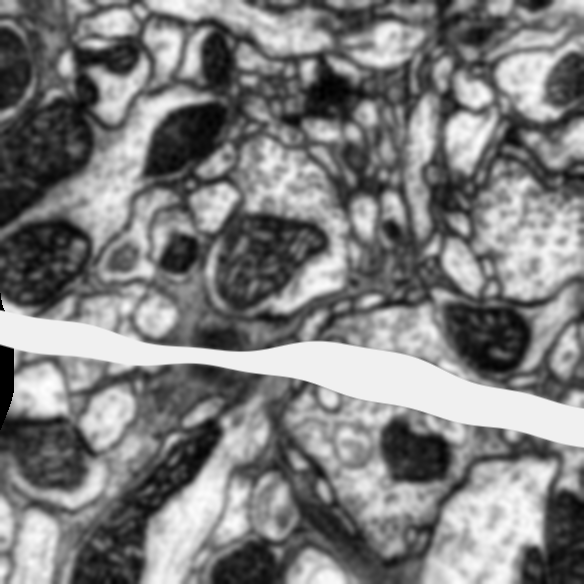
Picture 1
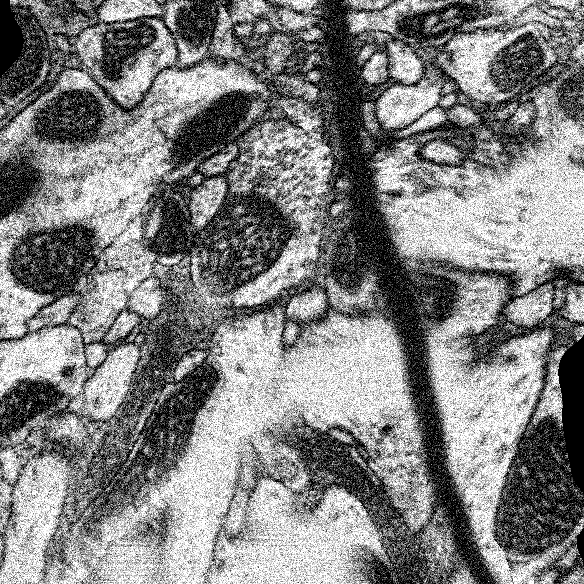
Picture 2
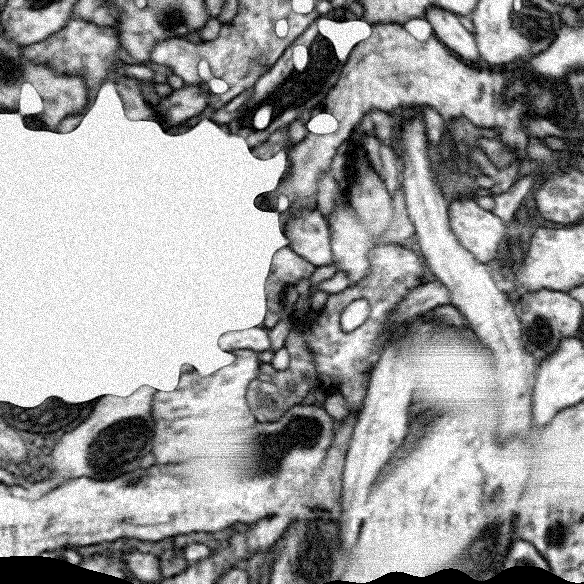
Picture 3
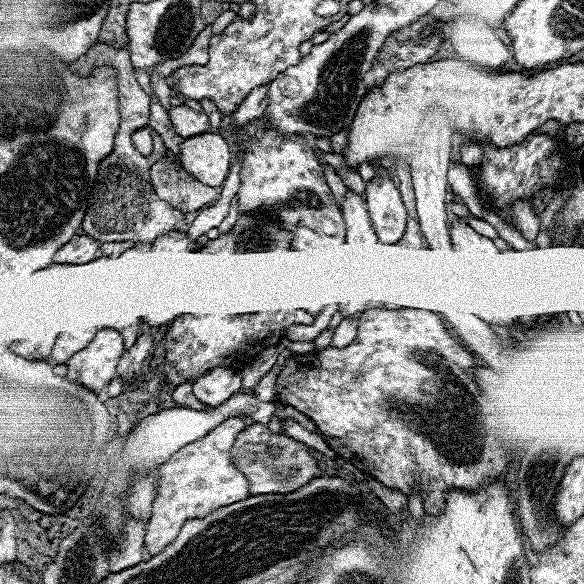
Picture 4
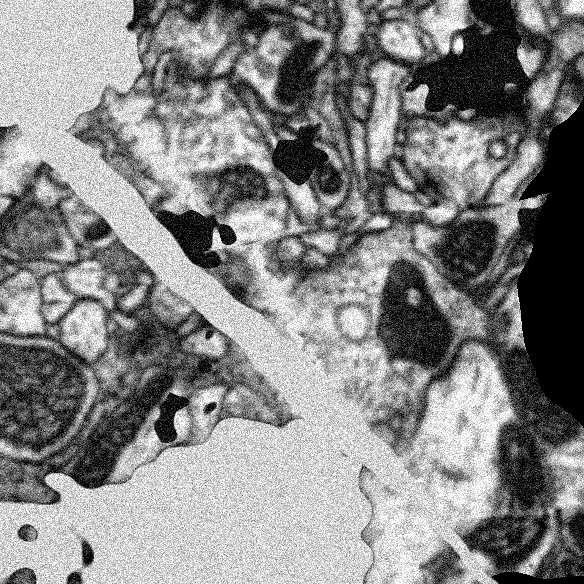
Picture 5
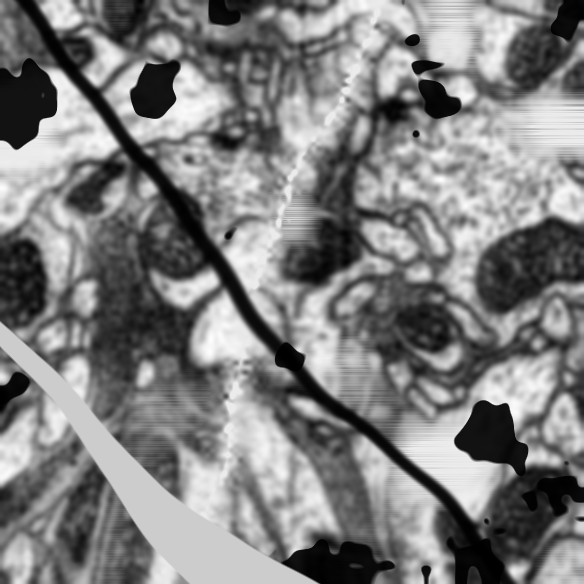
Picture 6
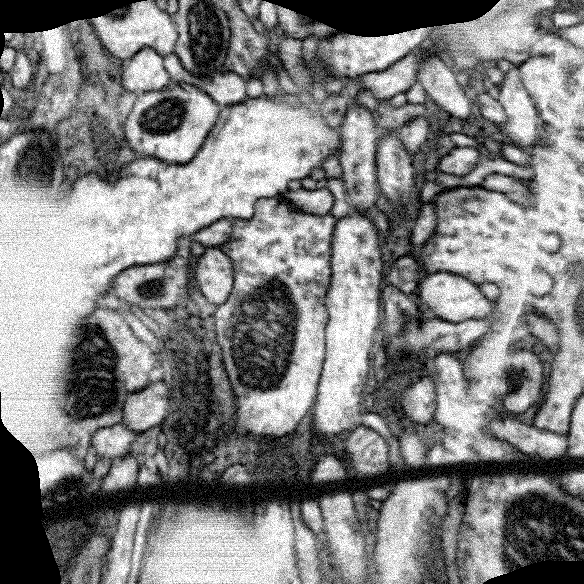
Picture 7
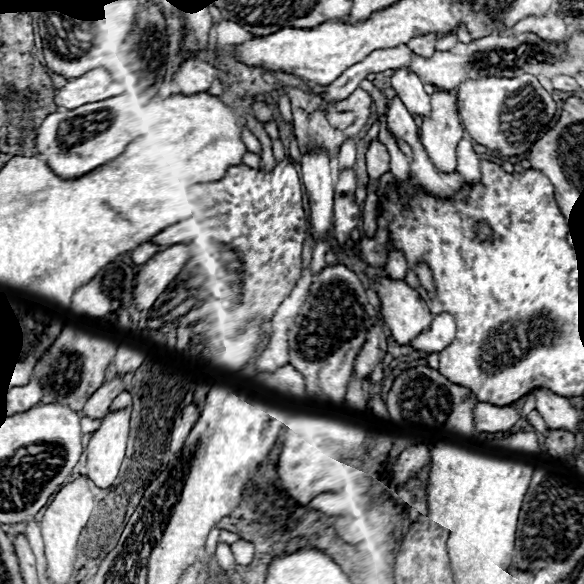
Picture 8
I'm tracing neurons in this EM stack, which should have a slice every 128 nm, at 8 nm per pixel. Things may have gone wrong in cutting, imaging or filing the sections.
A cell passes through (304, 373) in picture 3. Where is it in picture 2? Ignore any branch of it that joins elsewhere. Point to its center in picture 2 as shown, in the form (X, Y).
(286, 465)

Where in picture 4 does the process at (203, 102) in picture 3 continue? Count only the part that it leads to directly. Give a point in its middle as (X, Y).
(191, 121)

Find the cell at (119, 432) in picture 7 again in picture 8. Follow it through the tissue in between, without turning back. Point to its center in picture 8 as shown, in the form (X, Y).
(99, 405)

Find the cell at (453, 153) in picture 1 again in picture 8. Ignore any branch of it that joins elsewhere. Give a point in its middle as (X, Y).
(438, 135)

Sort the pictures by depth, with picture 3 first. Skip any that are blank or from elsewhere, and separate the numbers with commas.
3, 4, 5, 1, 2, 8, 6, 7

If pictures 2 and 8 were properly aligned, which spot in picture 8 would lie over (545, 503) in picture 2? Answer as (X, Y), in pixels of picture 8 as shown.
(563, 507)

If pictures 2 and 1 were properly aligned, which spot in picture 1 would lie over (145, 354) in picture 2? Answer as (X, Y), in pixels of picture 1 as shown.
(140, 402)

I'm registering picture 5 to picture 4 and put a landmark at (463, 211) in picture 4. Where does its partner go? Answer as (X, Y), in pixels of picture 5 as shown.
(413, 187)

